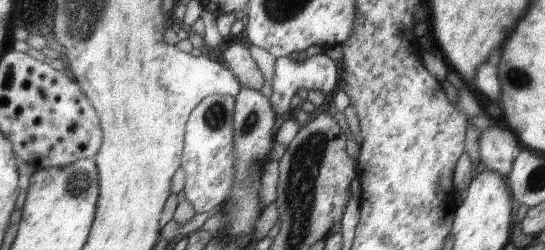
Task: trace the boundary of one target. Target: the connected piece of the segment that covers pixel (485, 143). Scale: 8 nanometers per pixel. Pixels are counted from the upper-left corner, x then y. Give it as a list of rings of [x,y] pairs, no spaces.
[[[492,125],[491,128],[486,128],[481,132],[478,138],[481,162],[487,169],[502,172],[504,176],[508,176],[514,159],[525,149],[518,136],[497,125]]]

